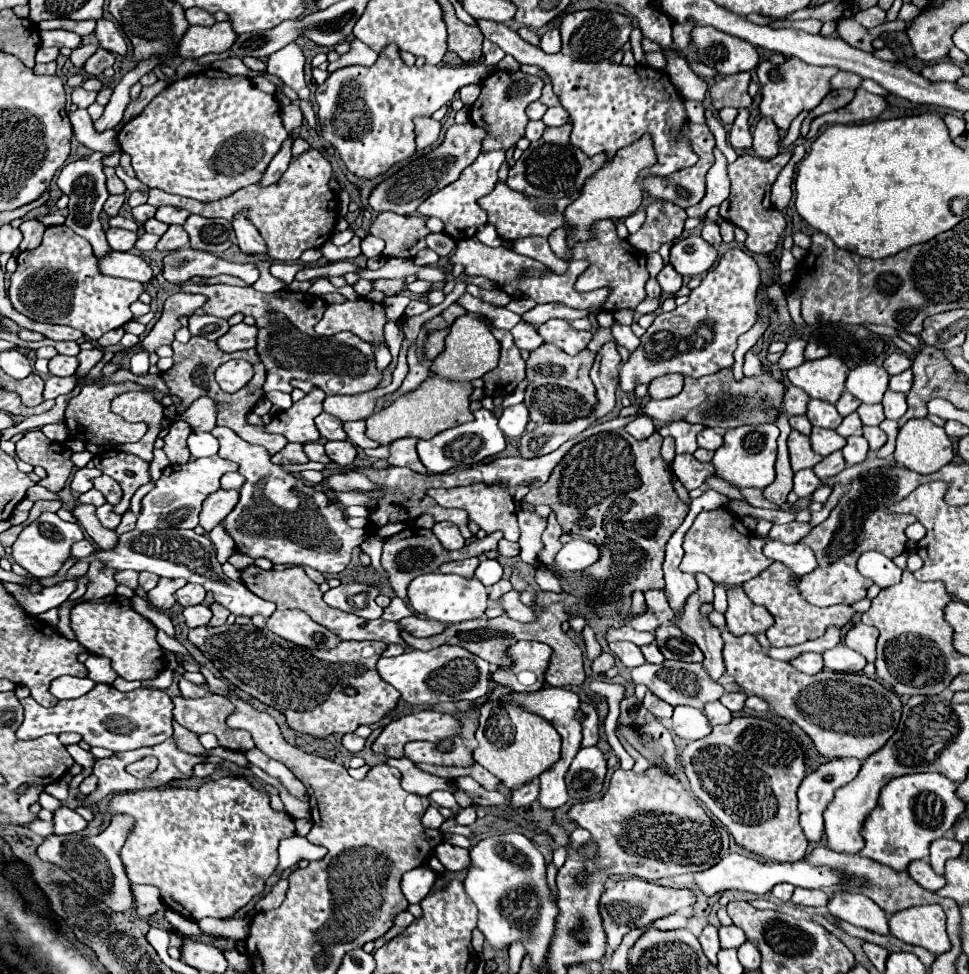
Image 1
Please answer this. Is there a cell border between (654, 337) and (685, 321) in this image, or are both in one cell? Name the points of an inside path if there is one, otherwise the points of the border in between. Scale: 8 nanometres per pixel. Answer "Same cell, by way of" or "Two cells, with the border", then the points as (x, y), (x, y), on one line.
Same cell, by way of (663, 340), (674, 342)

